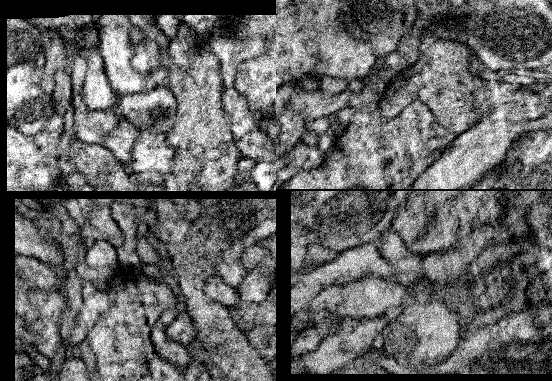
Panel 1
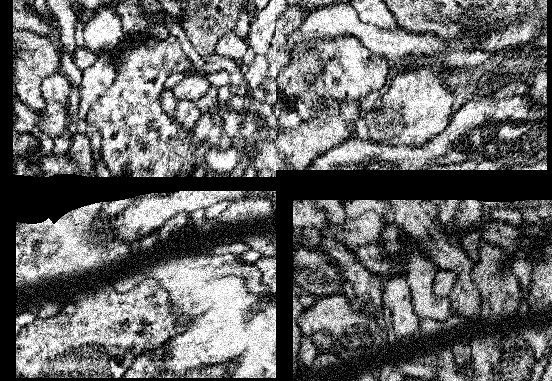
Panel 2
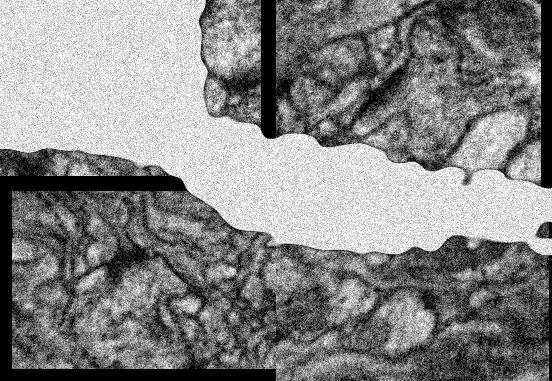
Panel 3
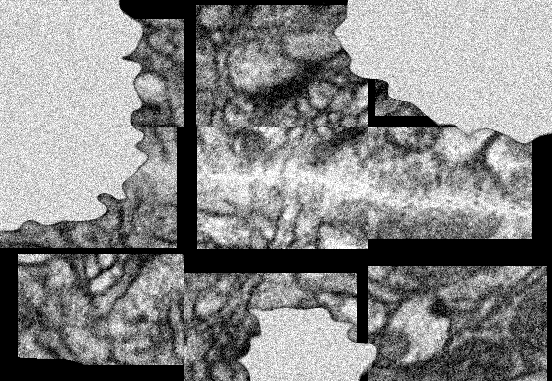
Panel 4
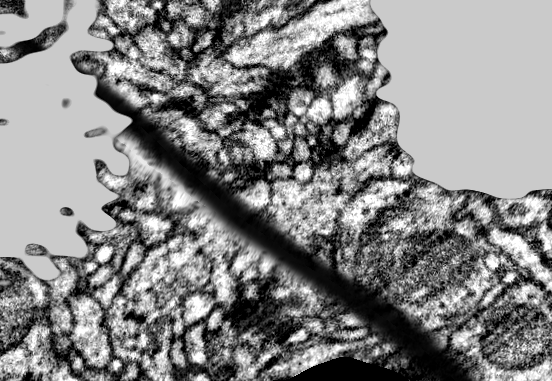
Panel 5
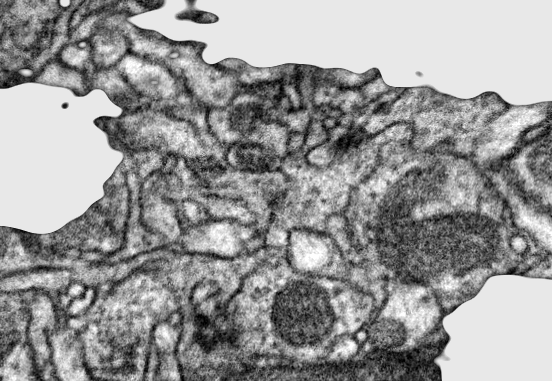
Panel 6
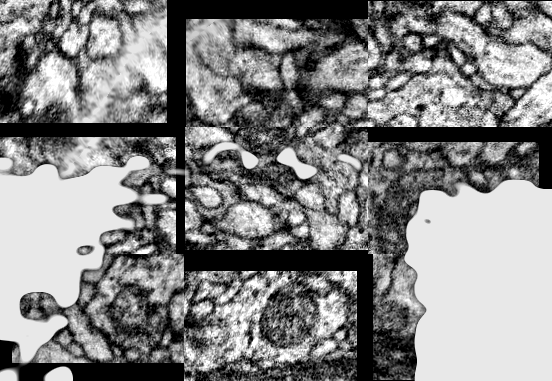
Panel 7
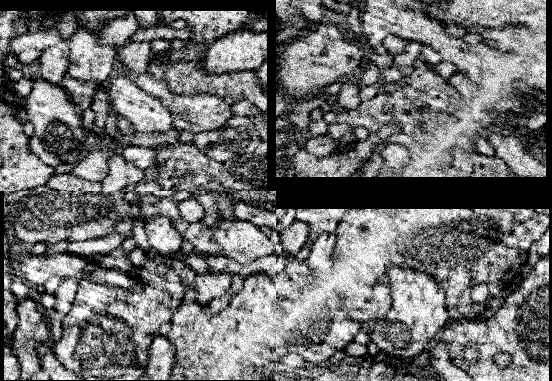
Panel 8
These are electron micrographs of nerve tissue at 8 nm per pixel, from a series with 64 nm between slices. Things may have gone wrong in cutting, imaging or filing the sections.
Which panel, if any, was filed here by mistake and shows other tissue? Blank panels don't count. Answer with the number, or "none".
none

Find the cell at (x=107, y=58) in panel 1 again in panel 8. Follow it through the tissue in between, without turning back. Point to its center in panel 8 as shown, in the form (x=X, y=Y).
(x=147, y=115)

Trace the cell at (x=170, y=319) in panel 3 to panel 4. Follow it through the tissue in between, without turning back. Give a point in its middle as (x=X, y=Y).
(x=181, y=347)

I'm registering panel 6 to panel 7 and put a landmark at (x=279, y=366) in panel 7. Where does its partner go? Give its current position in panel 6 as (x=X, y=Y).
(x=298, y=365)

